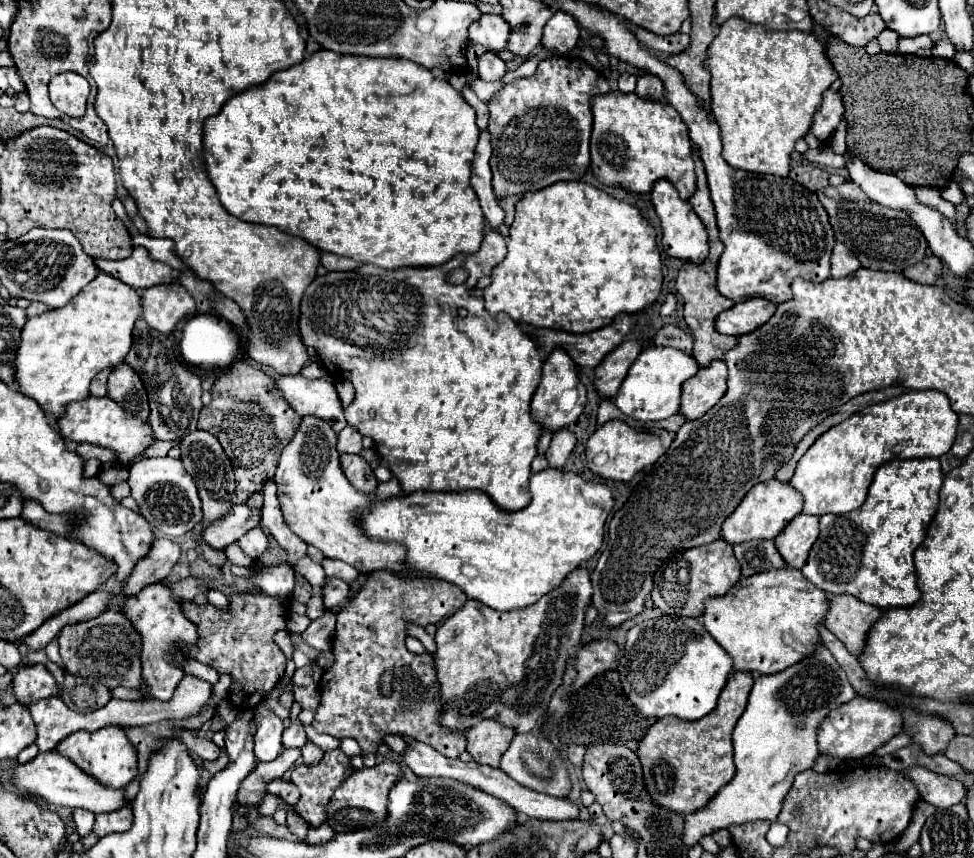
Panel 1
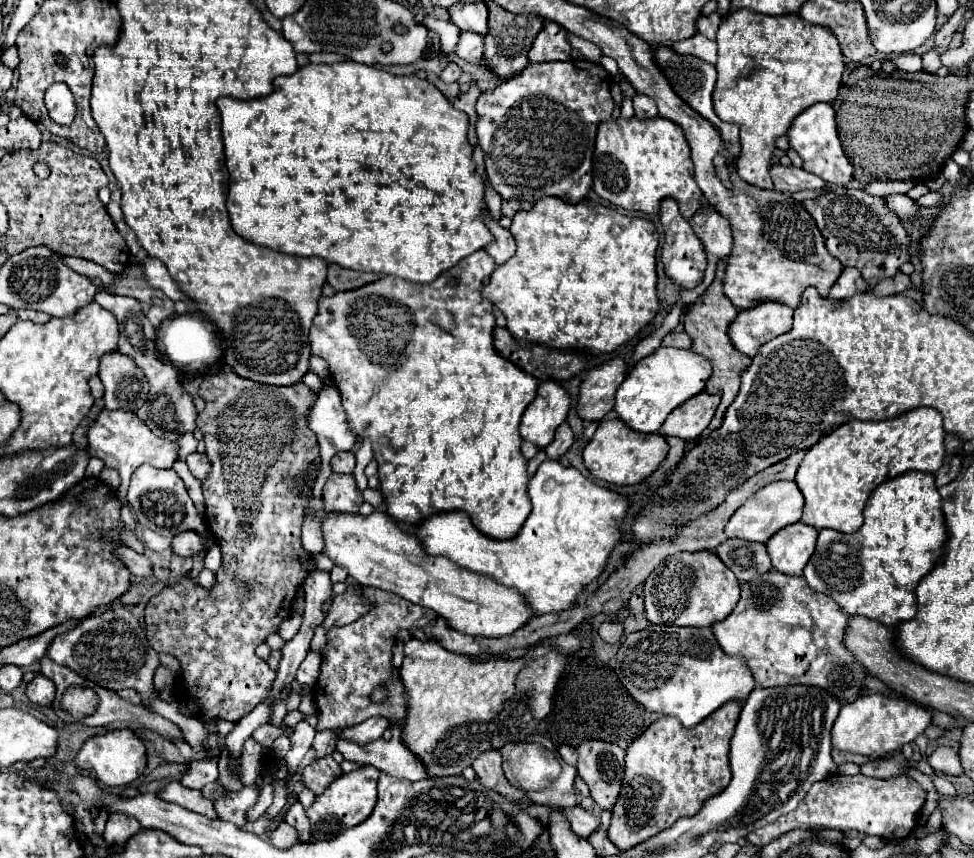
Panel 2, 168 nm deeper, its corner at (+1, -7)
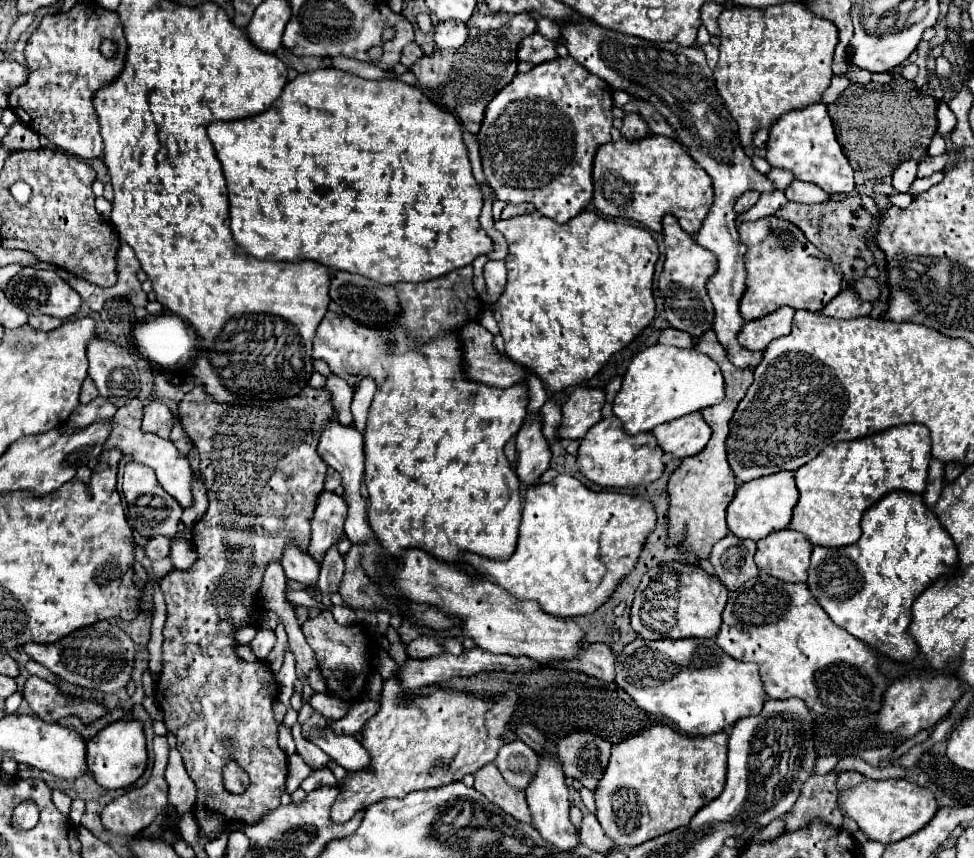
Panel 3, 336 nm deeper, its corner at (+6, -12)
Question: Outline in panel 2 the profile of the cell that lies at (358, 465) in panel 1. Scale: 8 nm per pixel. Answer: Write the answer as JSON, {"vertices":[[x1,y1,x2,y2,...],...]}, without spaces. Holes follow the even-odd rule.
{"vertices":[[333,473,323,487,323,501,325,507,329,507,329,511,357,513,363,505,363,495,357,489,353,475]]}

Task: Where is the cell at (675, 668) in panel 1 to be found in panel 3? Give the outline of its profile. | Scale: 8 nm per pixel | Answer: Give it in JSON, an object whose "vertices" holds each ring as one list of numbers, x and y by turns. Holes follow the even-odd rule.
{"vertices":[[636,638,616,656,616,684,652,714,662,714,688,734,716,734,736,720,760,714,766,692,756,664,730,658,716,640,648,640]]}

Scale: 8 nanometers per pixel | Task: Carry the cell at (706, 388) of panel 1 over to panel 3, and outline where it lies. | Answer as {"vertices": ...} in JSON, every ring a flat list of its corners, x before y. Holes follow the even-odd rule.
{"vertices":[[688,414,688,418,660,424,652,432,664,452,682,460,700,454,708,444,712,430,704,422,702,414]]}

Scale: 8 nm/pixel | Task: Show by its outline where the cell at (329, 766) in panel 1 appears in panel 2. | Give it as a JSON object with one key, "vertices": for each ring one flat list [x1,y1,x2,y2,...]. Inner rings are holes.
{"vertices":[[329,755,323,757,319,761,309,763,303,771,301,771,301,781,305,785,305,789,313,791,315,795,321,795,337,777,341,777,341,765]]}

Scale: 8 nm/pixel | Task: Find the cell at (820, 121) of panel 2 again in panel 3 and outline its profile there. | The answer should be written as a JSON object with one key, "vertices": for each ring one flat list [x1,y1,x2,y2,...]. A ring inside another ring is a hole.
{"vertices":[[812,104,804,110,794,110,770,128,766,142,766,160,772,168,784,168,794,174,796,180,812,182,828,194,850,194,854,190,854,170,836,140,832,120,824,104]]}

